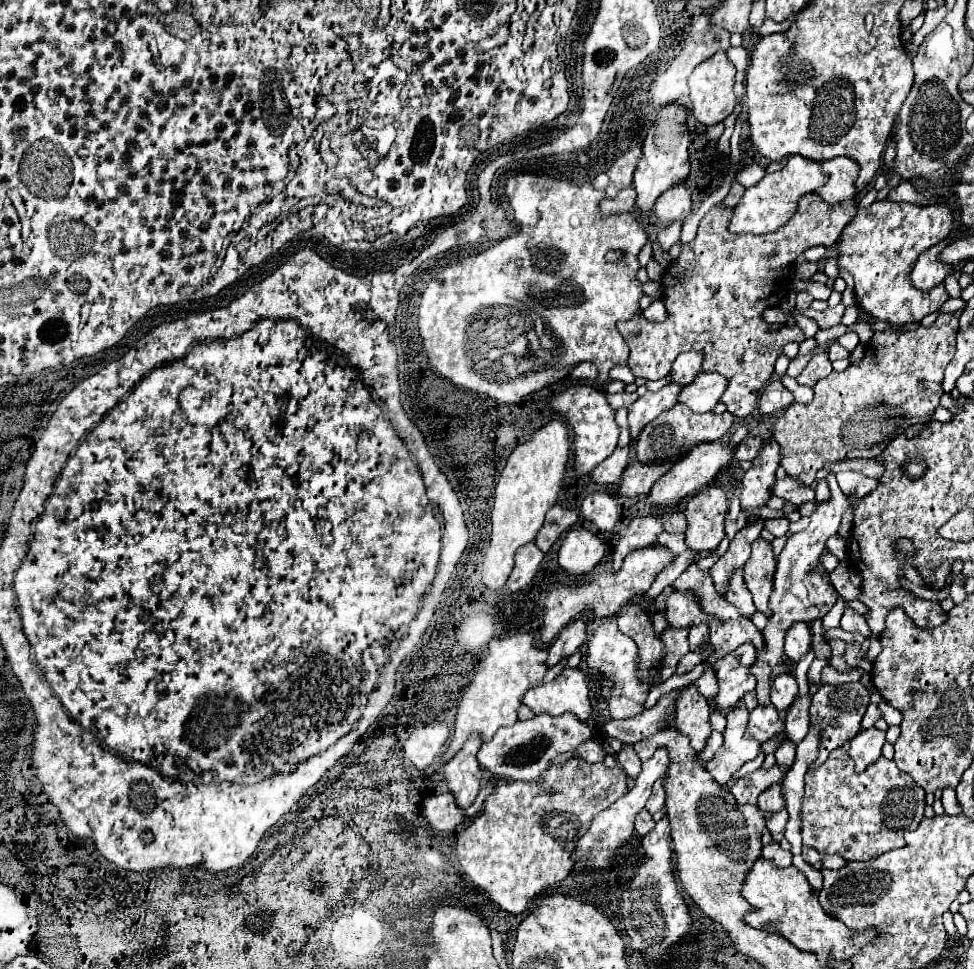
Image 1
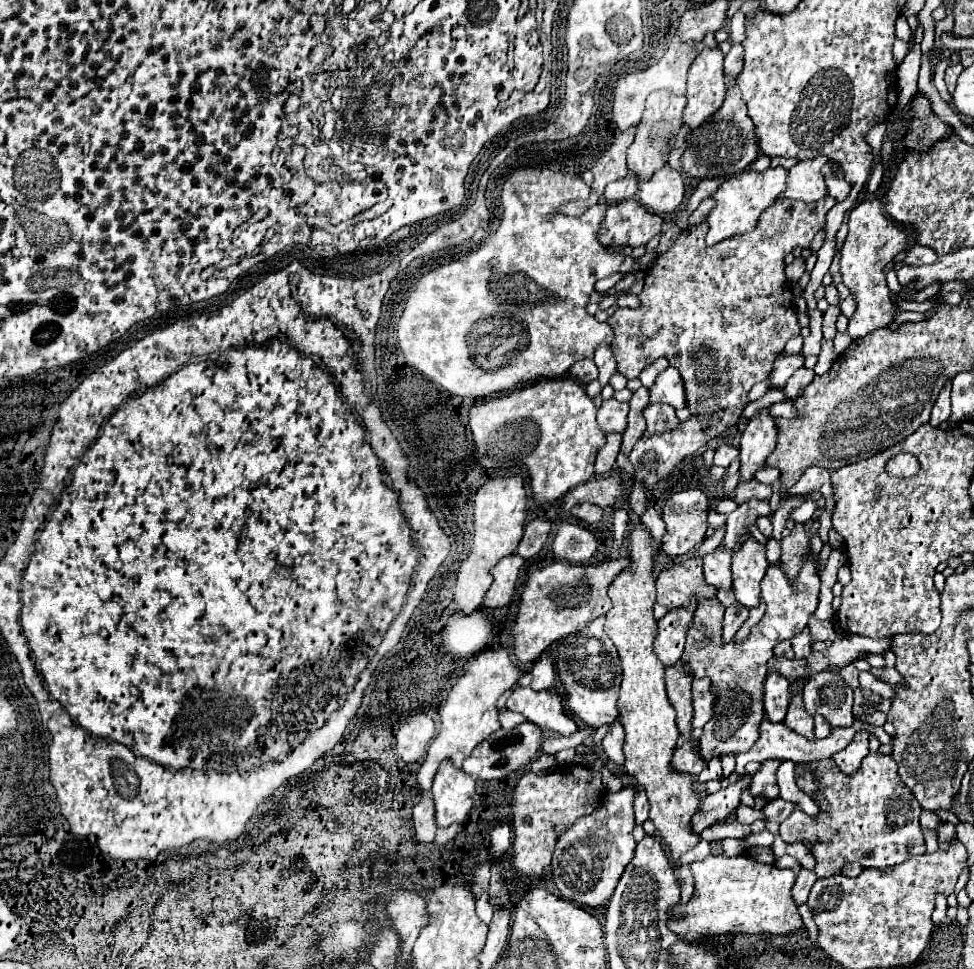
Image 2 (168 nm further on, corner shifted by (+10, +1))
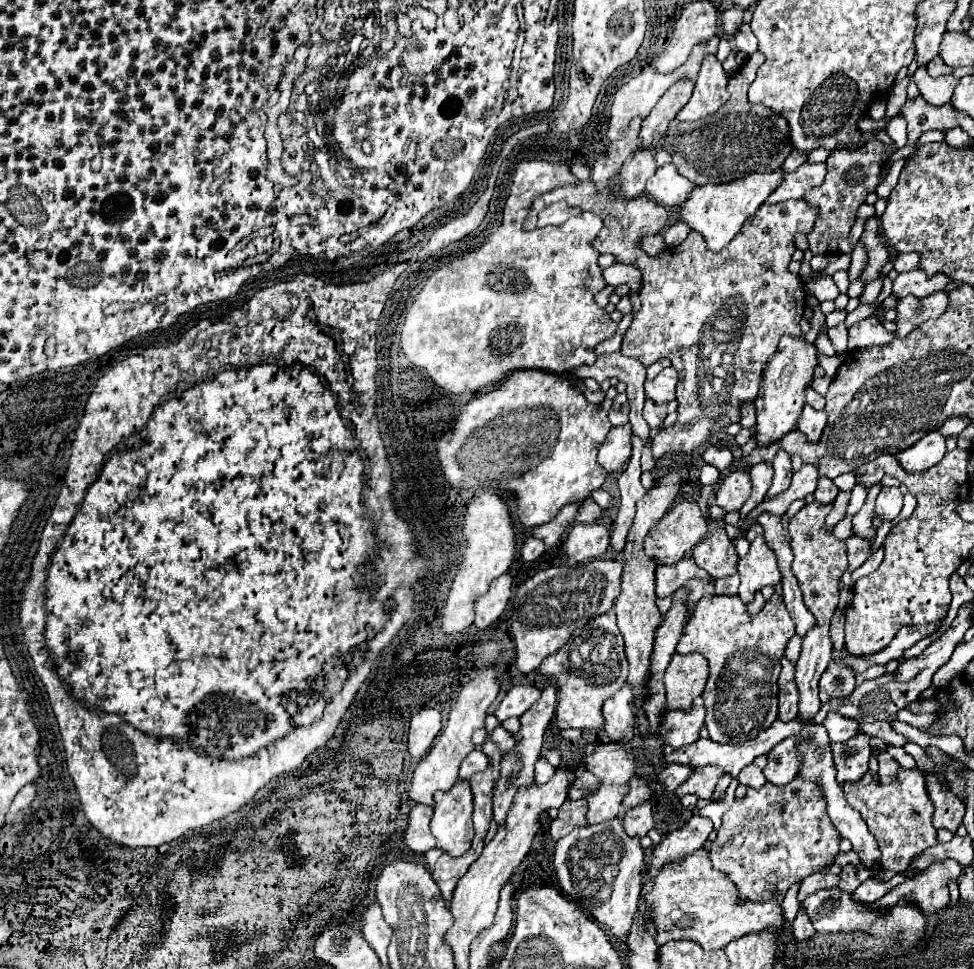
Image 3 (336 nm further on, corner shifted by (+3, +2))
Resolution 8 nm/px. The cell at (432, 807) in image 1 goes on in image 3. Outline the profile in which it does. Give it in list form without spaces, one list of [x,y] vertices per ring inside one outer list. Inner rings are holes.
[[[414,805],[408,813],[408,825],[404,829],[404,843],[414,851],[424,855],[426,851],[436,847],[436,839],[430,833],[430,817],[432,807]]]

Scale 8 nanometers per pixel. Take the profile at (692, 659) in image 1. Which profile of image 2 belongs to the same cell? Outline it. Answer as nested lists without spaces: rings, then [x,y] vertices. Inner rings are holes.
[[[735,604],[735,606],[729,606],[725,610],[725,618],[723,618],[723,642],[731,642],[731,638],[735,636],[737,628],[747,620],[749,616],[749,610],[741,604]]]

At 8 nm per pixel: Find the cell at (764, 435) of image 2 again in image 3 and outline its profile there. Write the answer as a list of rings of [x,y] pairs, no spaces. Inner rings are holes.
[[[784,335],[778,343],[778,351],[774,353],[772,361],[766,365],[760,393],[754,401],[756,407],[756,421],[758,421],[758,445],[770,445],[782,439],[788,431],[794,431],[798,425],[798,417],[804,407],[804,389],[812,385],[814,367],[818,365],[818,349],[814,343],[808,343],[802,335],[790,337]]]

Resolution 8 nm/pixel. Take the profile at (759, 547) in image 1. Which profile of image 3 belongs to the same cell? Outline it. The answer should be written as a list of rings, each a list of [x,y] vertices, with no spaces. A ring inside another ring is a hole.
[[[754,539],[750,551],[744,559],[738,561],[738,573],[742,577],[738,597],[748,605],[754,599],[754,593],[766,585],[778,585],[782,575],[776,563],[774,551],[766,545],[764,539]]]

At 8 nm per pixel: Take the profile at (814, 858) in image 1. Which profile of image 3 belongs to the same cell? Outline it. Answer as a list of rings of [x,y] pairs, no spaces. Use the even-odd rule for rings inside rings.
[[[798,909],[798,917],[796,917],[794,925],[792,925],[792,935],[796,937],[798,943],[806,941],[806,939],[810,939],[814,935],[814,927],[812,927],[808,915],[804,913],[804,909]]]

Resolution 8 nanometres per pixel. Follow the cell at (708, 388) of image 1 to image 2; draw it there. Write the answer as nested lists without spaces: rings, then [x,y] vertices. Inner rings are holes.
[[[669,366],[665,372],[657,376],[655,384],[651,386],[651,402],[665,402],[675,410],[687,408],[685,386],[683,386],[681,374],[675,368]]]

